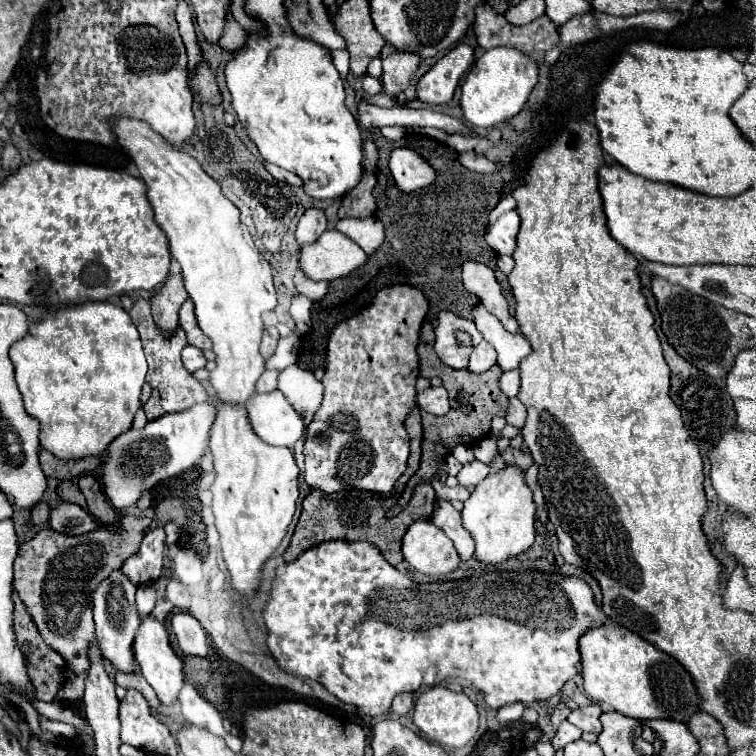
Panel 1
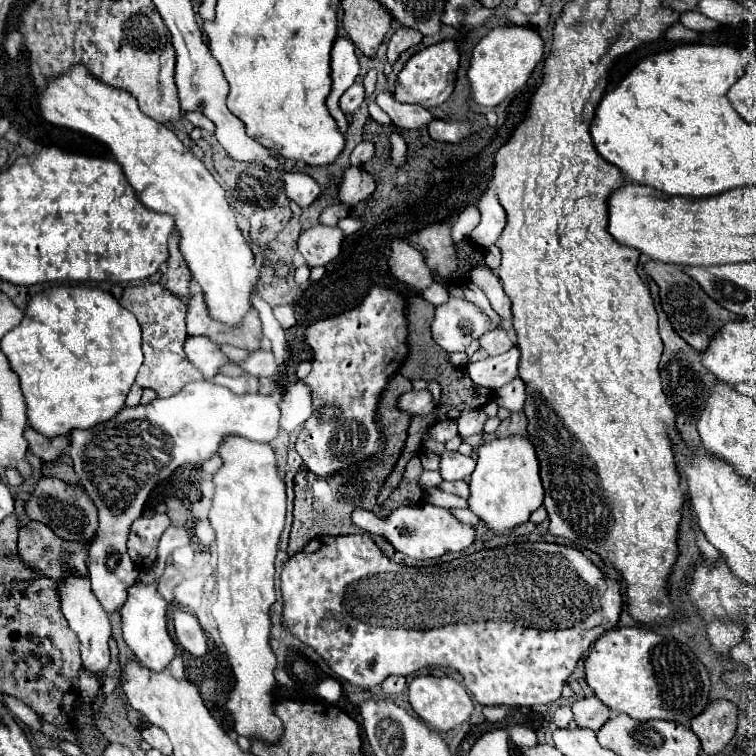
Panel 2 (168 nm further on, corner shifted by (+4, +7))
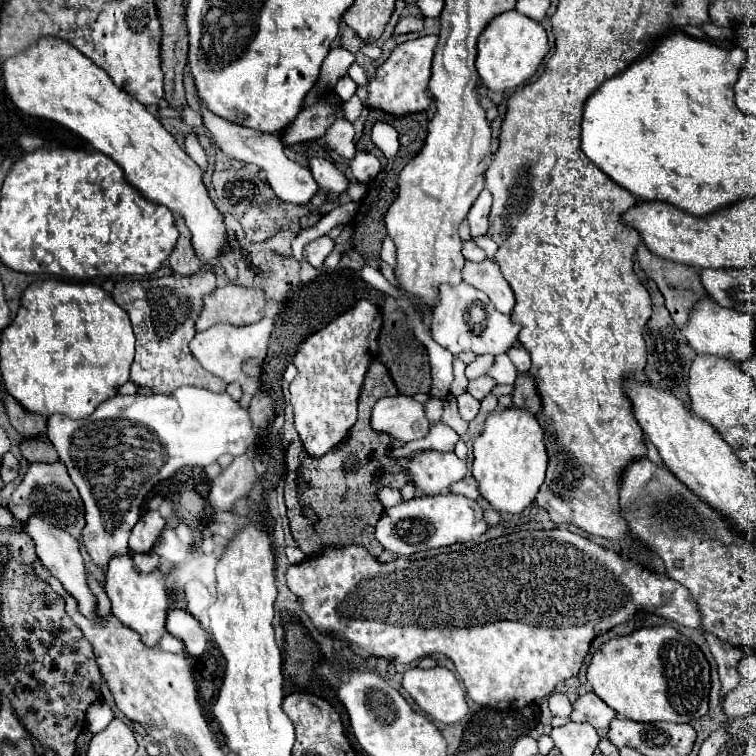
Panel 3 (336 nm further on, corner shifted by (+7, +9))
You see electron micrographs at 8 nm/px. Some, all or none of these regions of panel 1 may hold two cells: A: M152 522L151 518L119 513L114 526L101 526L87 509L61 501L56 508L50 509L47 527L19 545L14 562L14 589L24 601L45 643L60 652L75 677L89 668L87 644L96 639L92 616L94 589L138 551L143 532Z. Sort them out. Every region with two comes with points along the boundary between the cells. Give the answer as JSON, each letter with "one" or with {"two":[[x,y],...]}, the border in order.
{"A":{"two":[[100,525],[96,529],[78,535],[61,533],[47,526]]}}

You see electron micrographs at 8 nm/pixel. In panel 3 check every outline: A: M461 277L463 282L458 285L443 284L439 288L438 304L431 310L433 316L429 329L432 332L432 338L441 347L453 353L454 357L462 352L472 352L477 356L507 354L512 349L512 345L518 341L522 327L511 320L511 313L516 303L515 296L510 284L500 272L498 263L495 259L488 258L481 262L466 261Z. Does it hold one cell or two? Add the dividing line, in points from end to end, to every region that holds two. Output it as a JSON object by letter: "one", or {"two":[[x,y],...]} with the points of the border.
{"A":{"two":[[463,282],[468,282],[479,288],[501,312],[510,316]]}}

